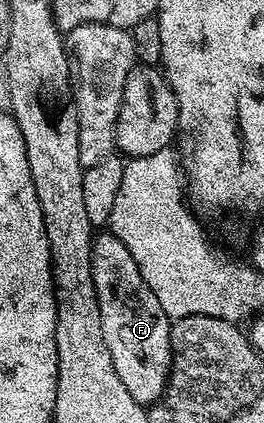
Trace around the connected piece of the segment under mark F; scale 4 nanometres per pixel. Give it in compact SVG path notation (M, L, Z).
M103 231L99 234L92 240L90 263L93 265L93 285L100 306L101 333L105 333L105 345L109 345L109 353L113 357L113 369L117 369L121 385L129 389L129 397L133 397L133 401L138 403L150 405L162 397L163 390L167 387L167 378L171 376L172 320L161 308L161 301L154 296L153 289L145 284L145 279L141 277L141 271L129 249L111 232Z

